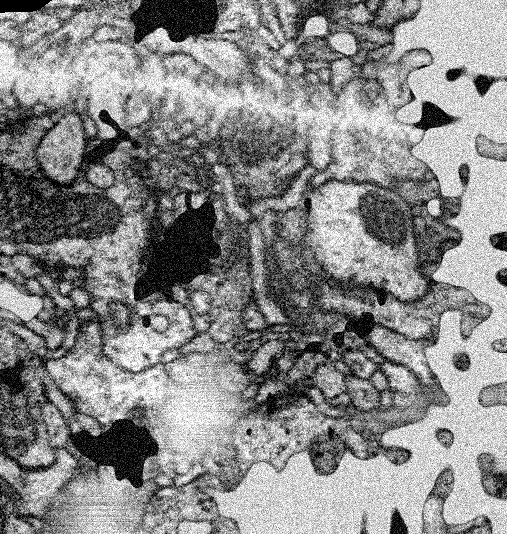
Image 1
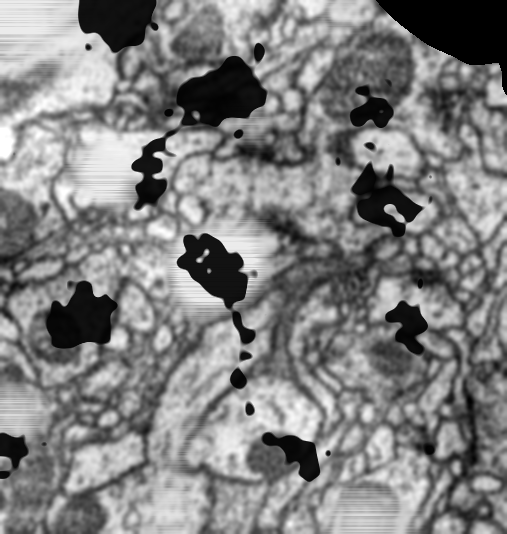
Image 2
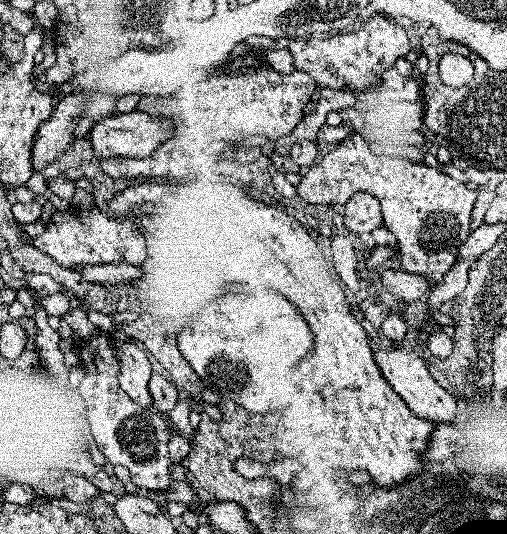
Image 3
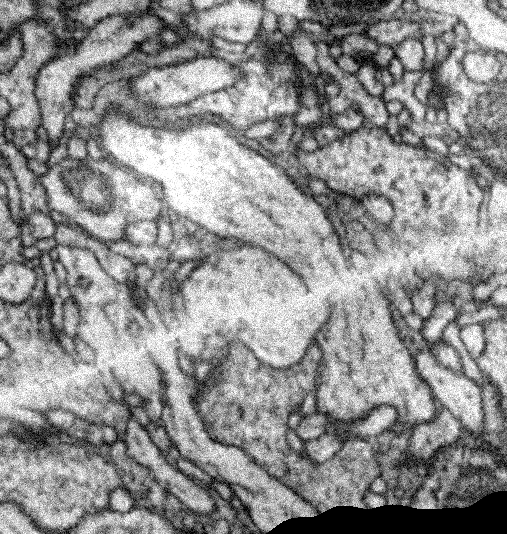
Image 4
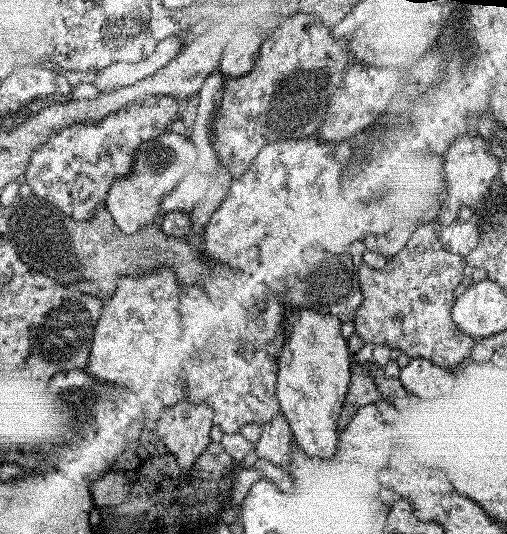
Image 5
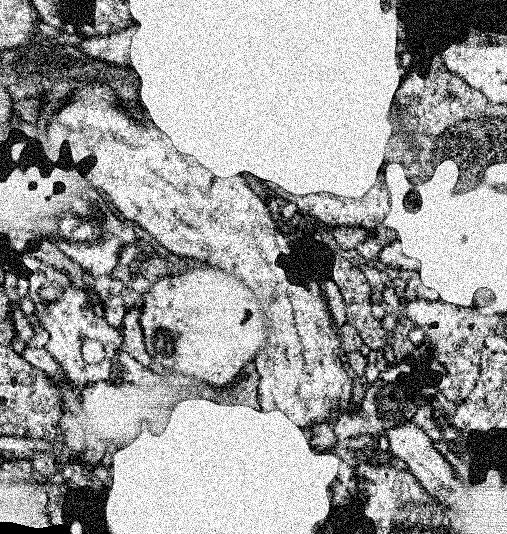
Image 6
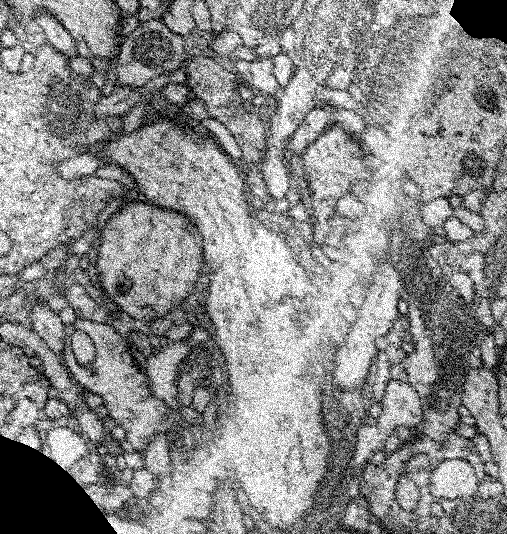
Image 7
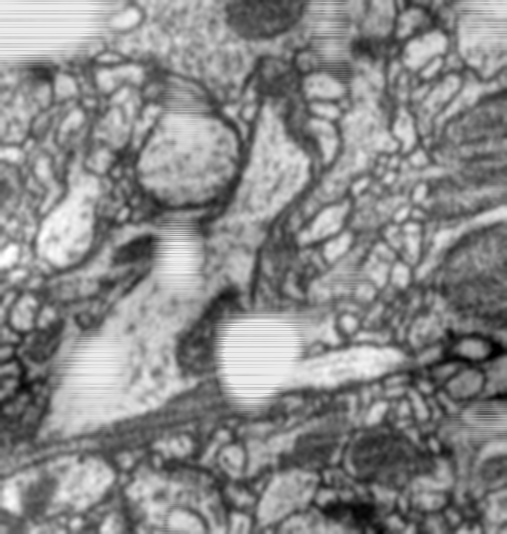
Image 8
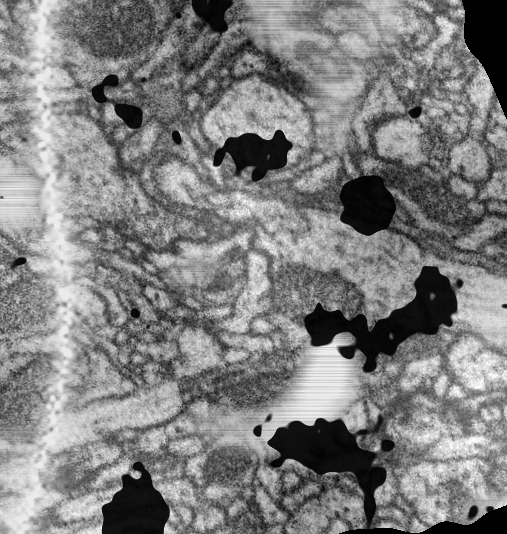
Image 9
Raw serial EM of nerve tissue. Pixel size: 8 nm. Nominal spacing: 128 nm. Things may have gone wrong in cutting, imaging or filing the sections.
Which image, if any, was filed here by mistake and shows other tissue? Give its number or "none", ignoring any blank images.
5

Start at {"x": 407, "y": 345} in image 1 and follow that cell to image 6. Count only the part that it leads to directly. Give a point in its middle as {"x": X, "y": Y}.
{"x": 416, "y": 449}

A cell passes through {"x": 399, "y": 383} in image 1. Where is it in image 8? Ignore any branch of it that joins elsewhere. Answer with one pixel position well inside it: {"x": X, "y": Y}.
{"x": 415, "y": 53}

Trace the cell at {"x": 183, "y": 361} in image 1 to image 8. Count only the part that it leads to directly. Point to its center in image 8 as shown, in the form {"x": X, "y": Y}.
{"x": 342, "y": 289}

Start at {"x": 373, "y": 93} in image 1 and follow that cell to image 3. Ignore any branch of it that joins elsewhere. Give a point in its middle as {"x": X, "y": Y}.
{"x": 136, "y": 365}

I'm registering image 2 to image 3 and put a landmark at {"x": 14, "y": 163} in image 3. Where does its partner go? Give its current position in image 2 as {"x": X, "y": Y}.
{"x": 485, "y": 232}

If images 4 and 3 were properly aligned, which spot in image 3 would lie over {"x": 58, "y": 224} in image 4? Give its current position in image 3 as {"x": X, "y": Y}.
{"x": 51, "y": 280}

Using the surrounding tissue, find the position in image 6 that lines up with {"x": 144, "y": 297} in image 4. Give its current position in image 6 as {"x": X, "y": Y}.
{"x": 105, "y": 315}

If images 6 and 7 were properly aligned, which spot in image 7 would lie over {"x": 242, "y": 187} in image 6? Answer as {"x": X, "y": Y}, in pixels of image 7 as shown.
{"x": 293, "y": 274}

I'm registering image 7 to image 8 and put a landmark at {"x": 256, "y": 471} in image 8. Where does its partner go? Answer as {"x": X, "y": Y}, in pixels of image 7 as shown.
{"x": 437, "y": 392}

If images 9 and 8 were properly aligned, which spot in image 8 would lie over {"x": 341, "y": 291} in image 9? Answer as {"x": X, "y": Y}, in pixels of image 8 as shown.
{"x": 188, "y": 348}

